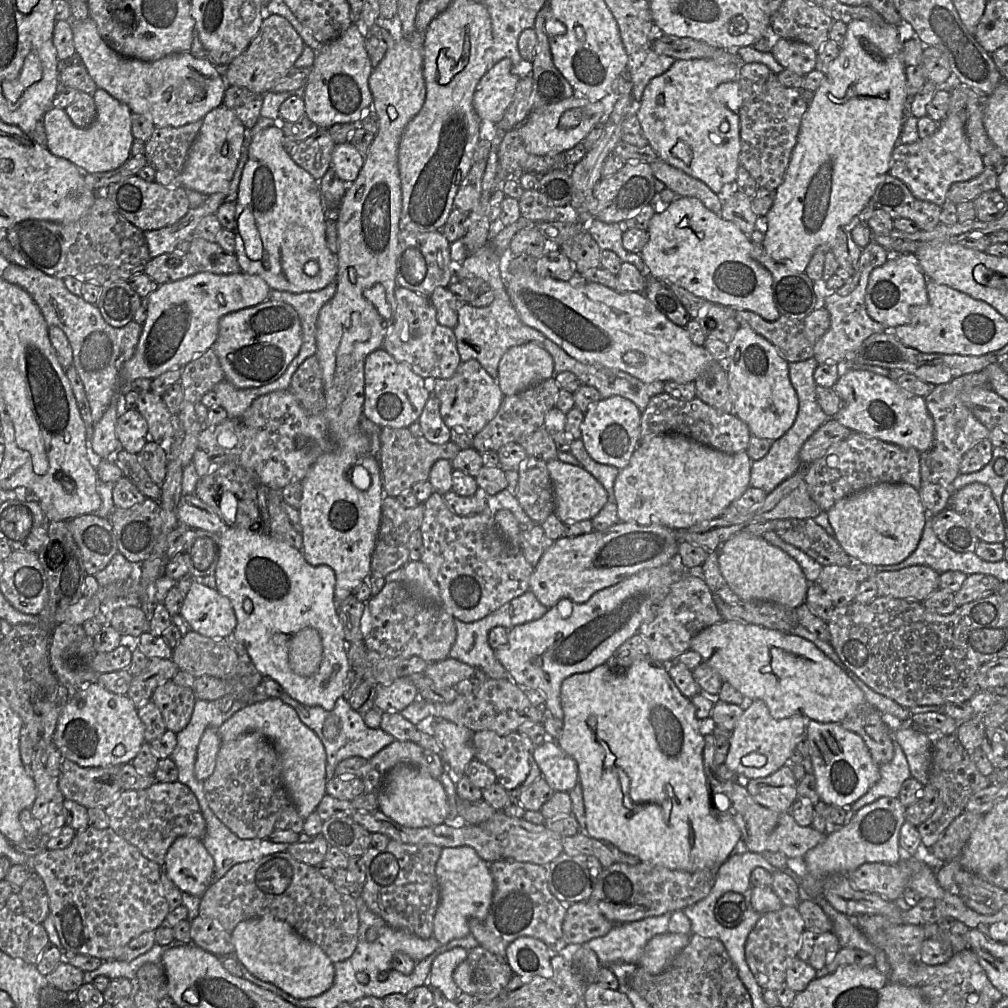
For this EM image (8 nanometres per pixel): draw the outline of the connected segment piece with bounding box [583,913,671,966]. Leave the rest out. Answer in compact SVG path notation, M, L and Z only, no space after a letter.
M671 913L647 917L638 921L616 924L606 935L593 938L586 943L596 954L602 966L615 962L639 964L646 944L656 935L668 932Z

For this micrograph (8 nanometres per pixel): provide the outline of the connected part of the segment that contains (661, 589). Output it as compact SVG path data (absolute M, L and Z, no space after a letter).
M676 553L667 563L650 569L644 569L621 582L596 592L585 603L575 603L561 599L539 619L511 628L507 642L495 649L495 656L506 669L509 677L520 687L540 690L546 706L555 718L563 720L561 705L561 685L569 676L588 672L605 663L612 663L617 649L630 637L639 632L640 626L651 620L670 587L684 575L691 574L702 578L702 566L687 568Z

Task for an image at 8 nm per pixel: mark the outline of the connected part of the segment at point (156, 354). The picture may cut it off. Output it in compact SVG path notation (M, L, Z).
M198 272L192 276L158 286L145 299L147 307L147 317L143 323L142 333L136 350L122 366L119 376L119 387L111 400L108 408L101 419L95 423L91 440L93 451L102 459L113 457L121 448L116 437L115 425L117 418L126 410L126 394L129 392L129 384L138 378L153 378L164 372L182 368L188 362L213 347L219 333L220 319L228 313L232 313L244 308L259 305L268 299L271 288L258 275L235 273L235 274L214 274L210 272Z

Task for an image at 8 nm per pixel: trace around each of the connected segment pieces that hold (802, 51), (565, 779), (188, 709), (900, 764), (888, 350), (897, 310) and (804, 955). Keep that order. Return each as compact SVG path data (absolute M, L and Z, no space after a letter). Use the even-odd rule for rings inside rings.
M775 38L771 53L785 69L801 76L805 76L816 67L817 51L801 41Z
M549 739L536 746L533 757L542 777L555 791L570 792L579 781L578 765L555 740Z
M172 680L157 686L151 697L151 702L158 707L162 714L167 730L176 734L190 722L196 700L193 688L177 685Z
M895 742L893 758L887 764L880 766L879 780L865 795L852 804L851 809L853 813L879 798L898 798L903 782L910 777L912 776L906 756L901 746Z
M886 329L883 333L874 334L867 338L854 353L848 353L845 357L845 364L847 366L873 365L887 369L902 369L915 375L922 381L938 385L947 383L965 374L982 371L991 363L995 363L997 358L995 353L974 356L920 352L915 348L904 345L892 332Z
M914 253L891 255L881 266L871 272L865 291L867 314L885 328L895 328L910 321L913 306L926 305L928 279Z
M804 931L797 959L809 964L818 972L831 962L840 949L839 940L833 932Z

